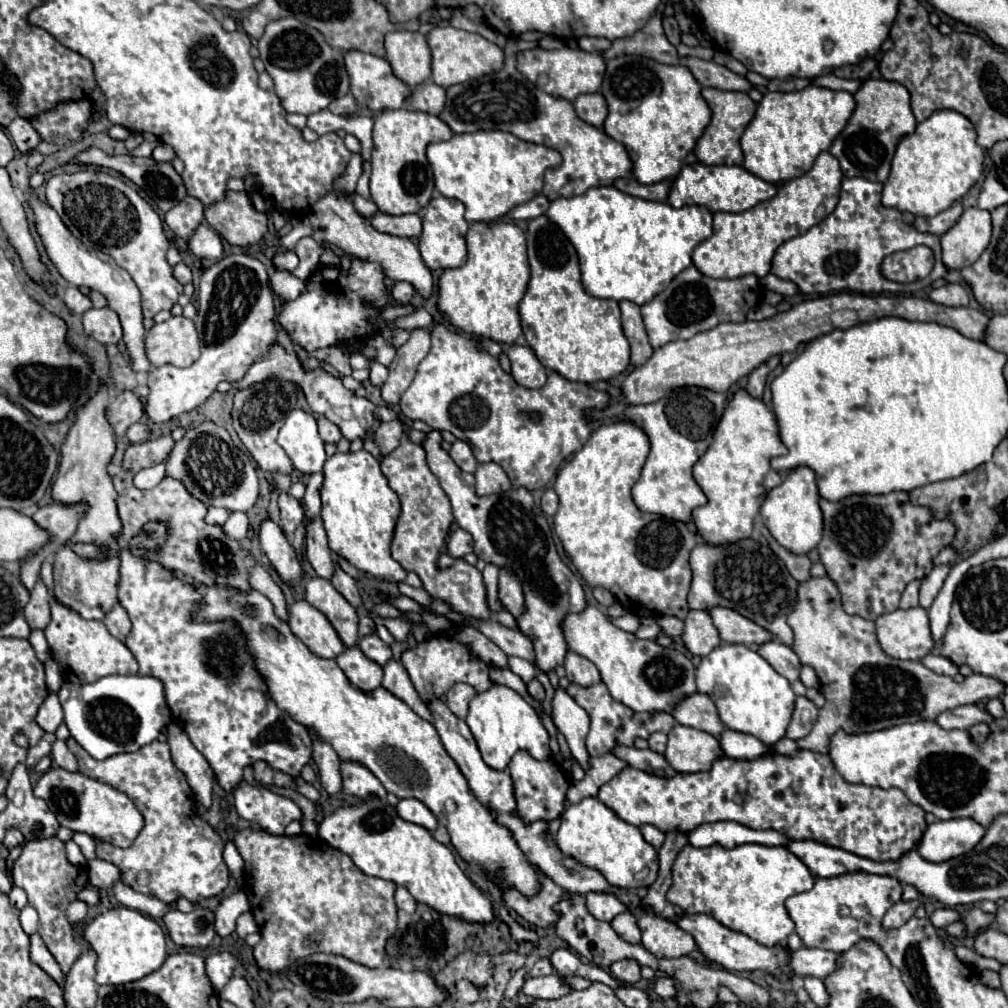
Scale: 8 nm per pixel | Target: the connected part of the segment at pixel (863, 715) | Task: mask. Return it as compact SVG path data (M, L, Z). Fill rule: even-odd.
M828 576L810 578L798 586L798 604L788 616L788 624L794 630L792 650L804 664L814 668L826 698L826 706L820 708L812 732L798 740L798 748L804 750L826 754L828 742L836 730L860 734L904 722L934 720L944 710L998 698L1004 692L1004 682L992 676L970 674L958 684L950 676L928 670L918 660L912 662L888 656L876 640L874 622L846 614L840 604L840 594Z

